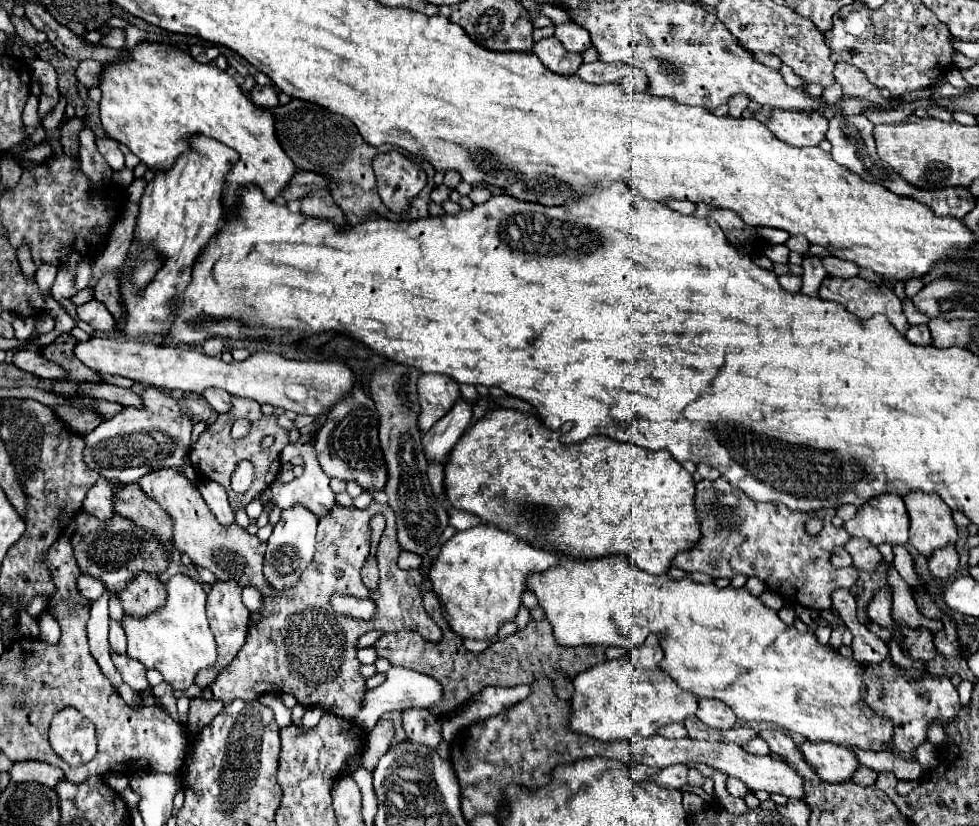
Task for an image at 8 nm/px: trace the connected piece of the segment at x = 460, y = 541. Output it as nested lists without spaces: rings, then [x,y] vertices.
[[[477,525],[455,533],[441,547],[429,577],[451,629],[461,637],[491,639],[503,623],[517,617],[527,575],[543,573],[555,565],[559,565],[559,559],[553,553],[491,525]]]

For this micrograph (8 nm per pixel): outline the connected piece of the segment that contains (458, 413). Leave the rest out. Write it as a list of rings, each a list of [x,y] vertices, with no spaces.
[[[457,399],[451,411],[423,435],[425,457],[445,463],[449,451],[453,449],[453,445],[463,435],[469,423],[471,423],[471,405],[465,399]]]

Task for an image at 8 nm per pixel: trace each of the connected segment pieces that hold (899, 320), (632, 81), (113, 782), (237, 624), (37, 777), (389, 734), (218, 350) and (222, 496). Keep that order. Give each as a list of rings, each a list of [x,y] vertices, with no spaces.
[[[853,277],[853,279],[825,279],[821,283],[821,289],[819,289],[819,297],[821,299],[827,299],[827,301],[835,301],[835,303],[841,303],[845,309],[849,309],[855,317],[859,319],[869,319],[877,313],[885,313],[885,317],[895,325],[895,329],[905,335],[907,329],[909,329],[909,323],[901,311],[901,299],[891,291],[887,289],[883,283],[879,281],[865,281],[861,277]]]
[[[633,69],[631,77],[627,77],[627,81],[621,81],[621,85],[627,91],[647,91],[649,89],[649,81],[647,75],[641,69]]]
[[[107,775],[107,777],[105,777],[105,783],[107,783],[115,793],[121,793],[121,791],[127,787],[127,777],[125,777],[125,775]]]
[[[217,581],[211,585],[211,591],[207,595],[207,617],[209,617],[209,625],[211,625],[211,631],[215,635],[215,643],[217,643],[217,661],[213,667],[209,669],[201,669],[195,677],[195,685],[205,689],[205,687],[211,687],[211,683],[215,681],[215,677],[219,675],[221,669],[225,669],[233,659],[235,655],[239,653],[239,649],[245,645],[245,637],[247,637],[247,629],[249,629],[249,609],[243,605],[241,601],[241,587],[235,583],[235,581]]]
[[[19,761],[13,763],[13,767],[7,771],[9,779],[13,783],[27,783],[35,781],[47,787],[55,787],[57,781],[63,779],[63,771],[55,769],[53,765],[45,765],[41,761]]]
[[[379,721],[375,725],[375,729],[367,735],[365,749],[363,749],[363,761],[361,761],[361,765],[367,771],[375,769],[377,761],[391,747],[391,739],[393,739],[393,725],[391,725],[391,721]]]
[[[207,339],[203,343],[205,355],[221,355],[223,353],[223,339]]]
[[[201,481],[199,483],[199,493],[203,495],[207,507],[213,511],[213,515],[217,517],[217,521],[221,525],[231,525],[235,523],[233,517],[233,509],[227,501],[227,491],[223,485],[215,483],[215,481]]]

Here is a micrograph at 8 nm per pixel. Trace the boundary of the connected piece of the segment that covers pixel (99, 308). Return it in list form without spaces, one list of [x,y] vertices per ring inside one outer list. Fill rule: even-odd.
[[[95,299],[77,307],[77,315],[79,315],[81,321],[89,323],[97,331],[111,331],[115,327],[115,321],[113,321],[111,313],[107,313],[107,309]]]

